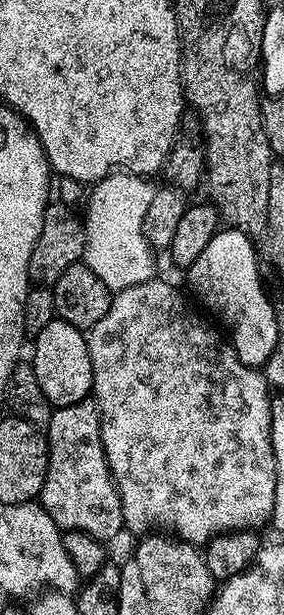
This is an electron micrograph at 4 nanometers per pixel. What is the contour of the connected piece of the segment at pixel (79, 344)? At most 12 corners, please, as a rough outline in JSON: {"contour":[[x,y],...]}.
{"contour":[[54,319],[33,338],[53,407],[88,400],[84,330]]}

